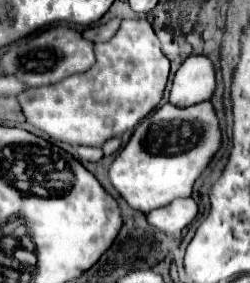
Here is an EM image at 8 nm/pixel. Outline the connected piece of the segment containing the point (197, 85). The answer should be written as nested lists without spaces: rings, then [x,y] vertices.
[[[189,57],[173,77],[169,103],[189,107],[207,101],[215,89],[215,69],[207,57]]]

